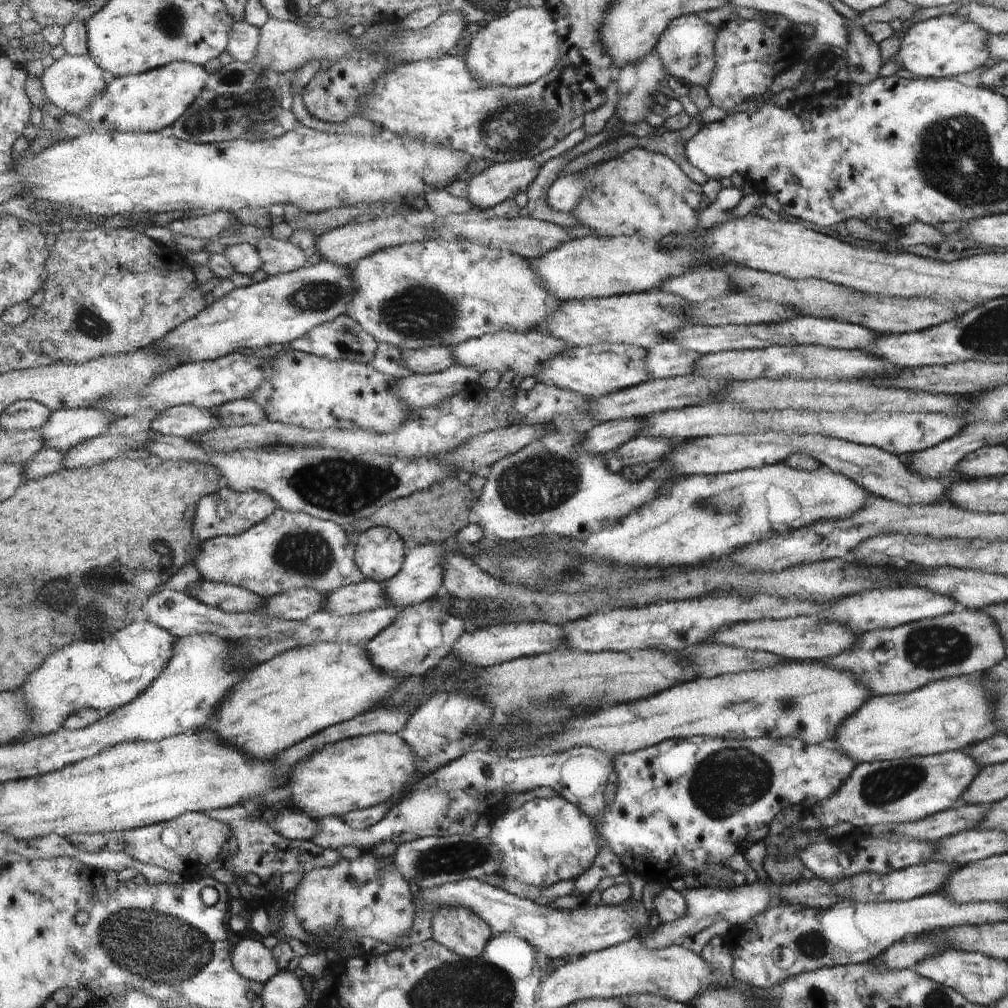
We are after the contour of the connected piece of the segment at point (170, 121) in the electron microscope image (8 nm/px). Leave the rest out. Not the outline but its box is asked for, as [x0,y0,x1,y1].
[85,61,212,133]

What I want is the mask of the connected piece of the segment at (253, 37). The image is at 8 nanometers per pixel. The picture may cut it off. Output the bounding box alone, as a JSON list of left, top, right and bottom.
[227,20,260,63]

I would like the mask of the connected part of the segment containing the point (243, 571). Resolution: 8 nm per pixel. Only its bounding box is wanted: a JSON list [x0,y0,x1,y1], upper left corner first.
[193,507,366,599]

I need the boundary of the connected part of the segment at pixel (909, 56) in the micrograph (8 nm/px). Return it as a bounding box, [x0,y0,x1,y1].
[897,15,990,78]

